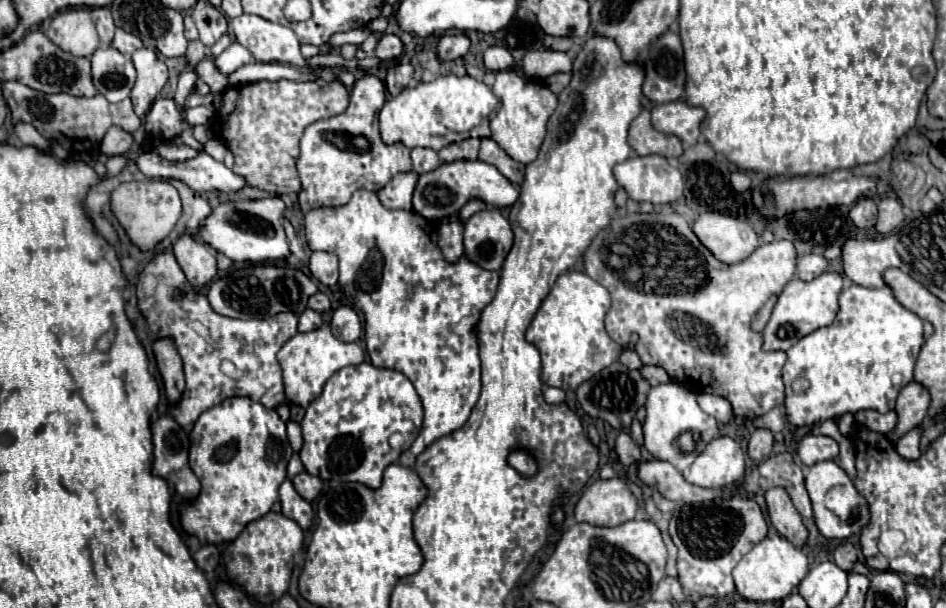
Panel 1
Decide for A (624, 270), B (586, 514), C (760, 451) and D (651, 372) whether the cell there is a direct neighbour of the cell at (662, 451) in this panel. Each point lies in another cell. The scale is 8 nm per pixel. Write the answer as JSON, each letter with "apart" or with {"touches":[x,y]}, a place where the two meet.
{"A":{"touches":[687,388]},"B":"apart","C":"apart","D":{"touches":[664,382]}}

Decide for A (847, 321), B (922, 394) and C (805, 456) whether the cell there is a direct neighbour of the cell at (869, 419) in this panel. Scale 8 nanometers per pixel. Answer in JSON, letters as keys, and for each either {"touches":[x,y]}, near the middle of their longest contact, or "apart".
{"A":{"touches":[875,410]},"B":{"touches":[897,421]},"C":"apart"}

